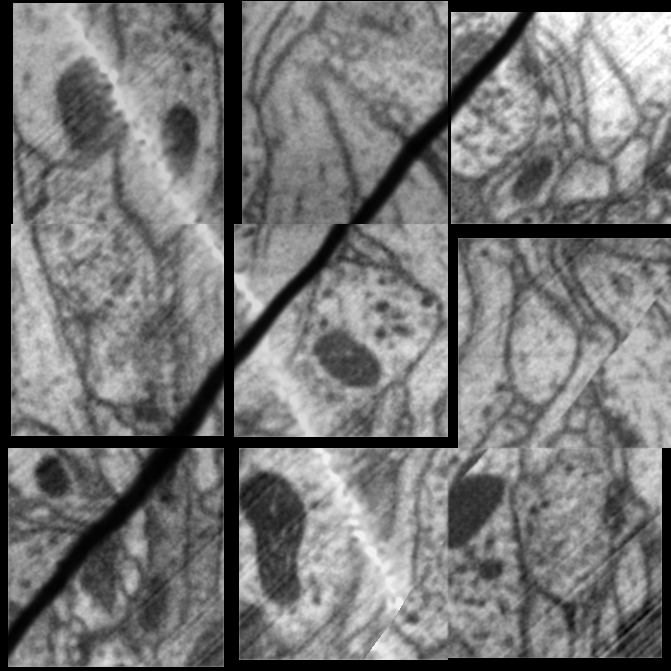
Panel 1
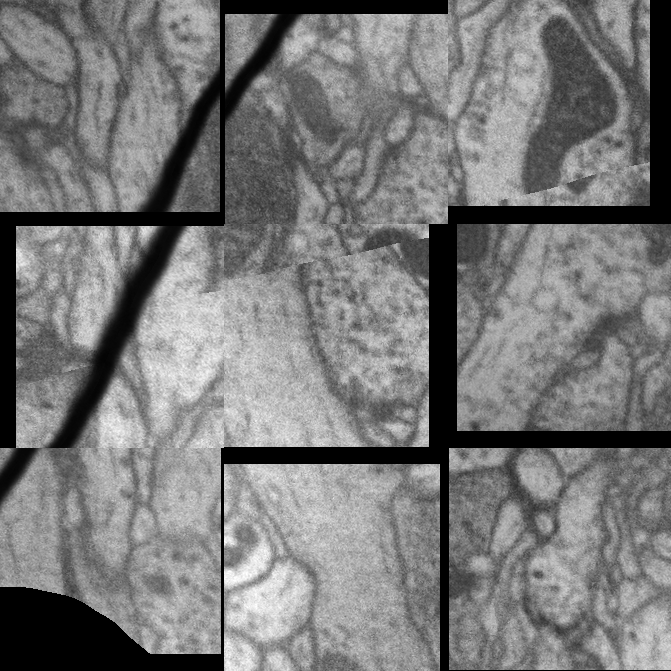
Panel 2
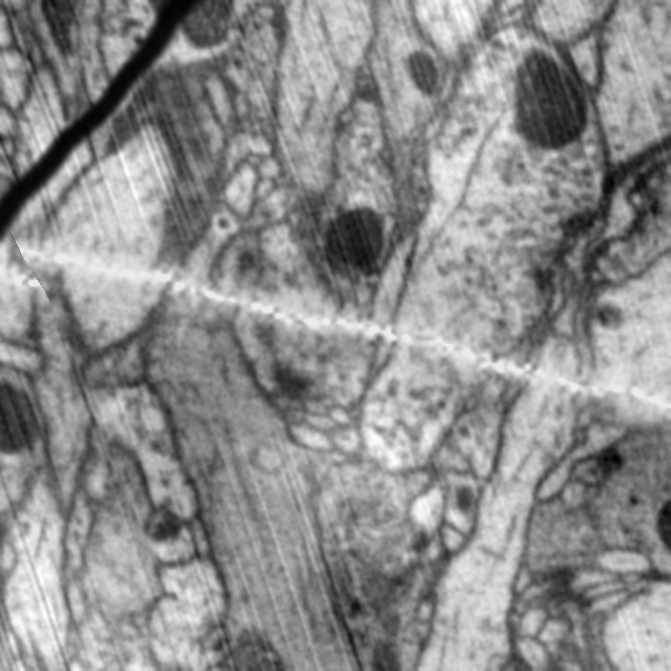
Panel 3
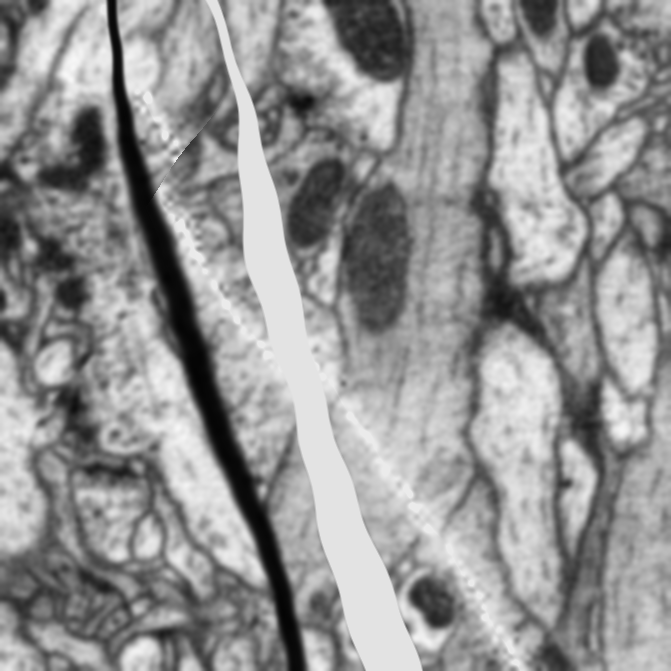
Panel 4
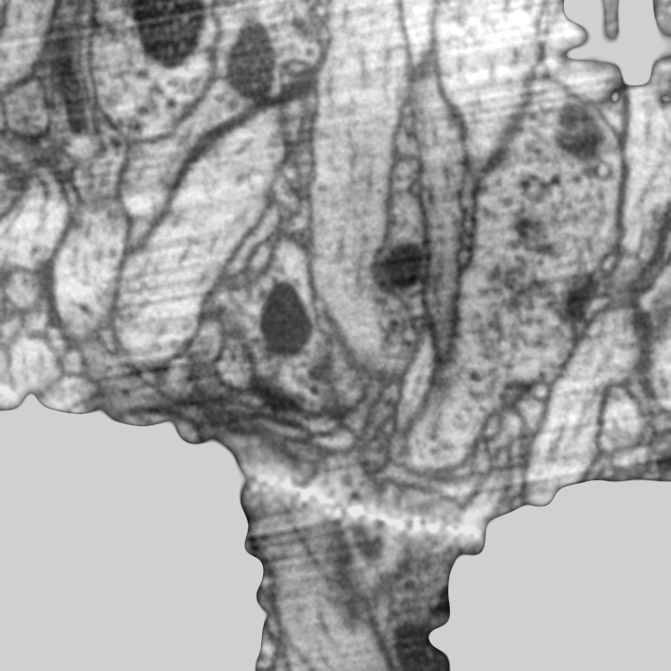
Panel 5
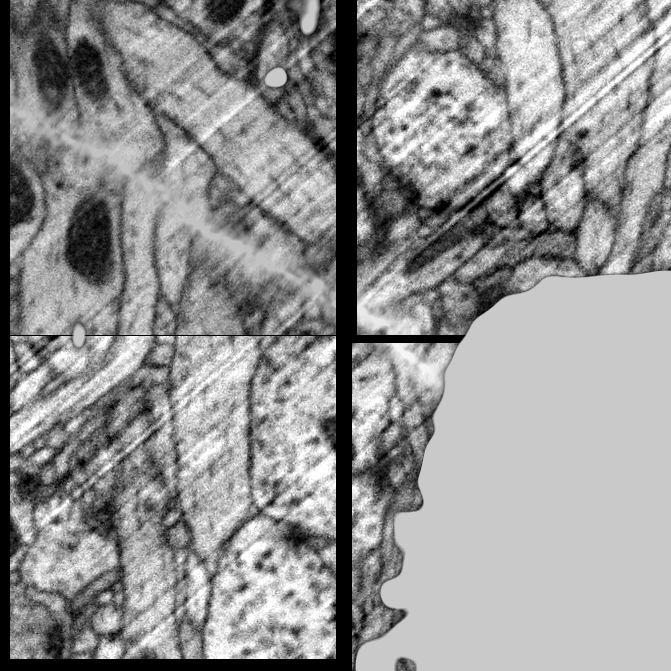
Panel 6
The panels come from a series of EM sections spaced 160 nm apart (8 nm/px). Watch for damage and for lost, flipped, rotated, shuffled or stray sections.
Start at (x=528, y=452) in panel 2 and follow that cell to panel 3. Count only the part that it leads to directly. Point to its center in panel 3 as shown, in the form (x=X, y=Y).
(x=463, y=490)

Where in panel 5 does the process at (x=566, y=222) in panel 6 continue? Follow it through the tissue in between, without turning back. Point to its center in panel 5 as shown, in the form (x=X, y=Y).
(x=28, y=14)

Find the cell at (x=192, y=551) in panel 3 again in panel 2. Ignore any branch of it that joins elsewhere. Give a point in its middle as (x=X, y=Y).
(x=239, y=552)

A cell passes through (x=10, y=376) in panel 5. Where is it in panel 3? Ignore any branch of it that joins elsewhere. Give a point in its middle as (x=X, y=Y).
(x=6, y=300)

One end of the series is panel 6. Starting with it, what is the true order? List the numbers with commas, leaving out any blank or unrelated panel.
6, 1, 5, 3, 2, 4

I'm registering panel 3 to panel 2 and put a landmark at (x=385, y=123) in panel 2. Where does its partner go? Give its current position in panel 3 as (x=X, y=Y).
(x=330, y=93)

